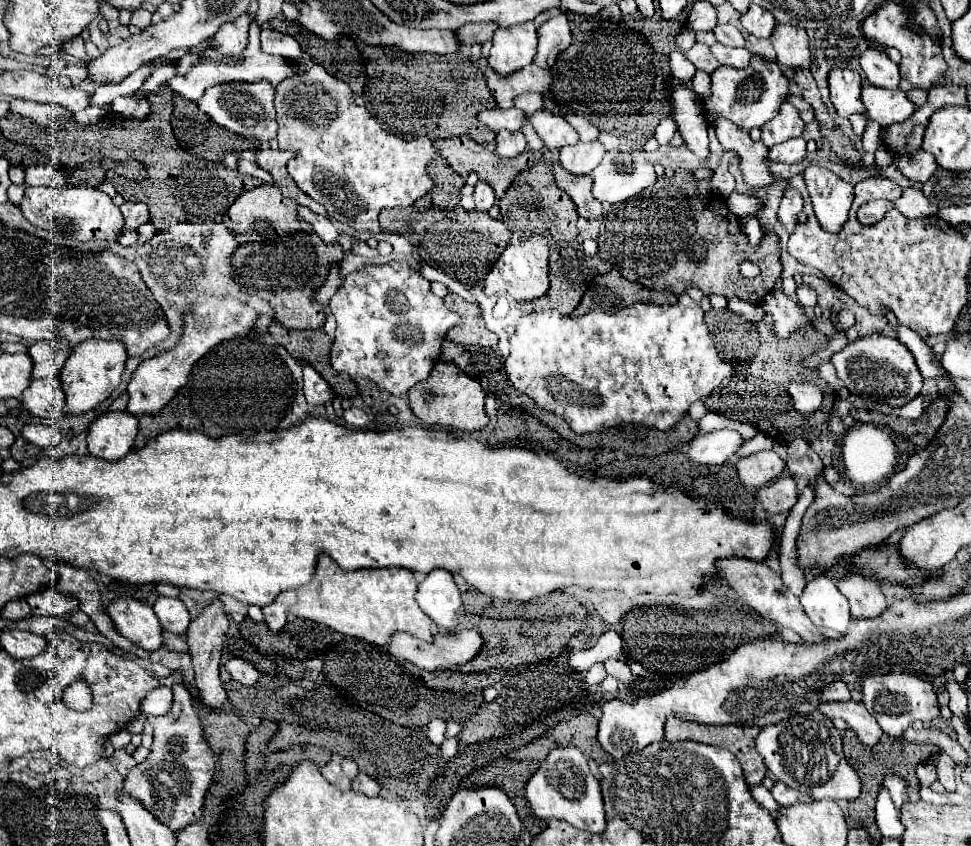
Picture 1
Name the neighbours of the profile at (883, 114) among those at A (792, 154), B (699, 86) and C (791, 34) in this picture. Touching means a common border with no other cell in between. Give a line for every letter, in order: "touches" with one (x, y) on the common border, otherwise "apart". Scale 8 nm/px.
A: apart
B: apart
C: apart

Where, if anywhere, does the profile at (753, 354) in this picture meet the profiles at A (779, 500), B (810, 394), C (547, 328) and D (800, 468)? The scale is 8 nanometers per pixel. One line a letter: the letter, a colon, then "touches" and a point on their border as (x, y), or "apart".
A: apart
B: touches (793, 401)
C: touches (717, 347)
D: touches (801, 439)

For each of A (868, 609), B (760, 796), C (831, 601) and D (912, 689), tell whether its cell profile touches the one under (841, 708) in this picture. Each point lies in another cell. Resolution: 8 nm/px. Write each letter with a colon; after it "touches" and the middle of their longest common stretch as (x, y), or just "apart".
A: apart
B: apart
C: apart
D: touches (872, 715)

